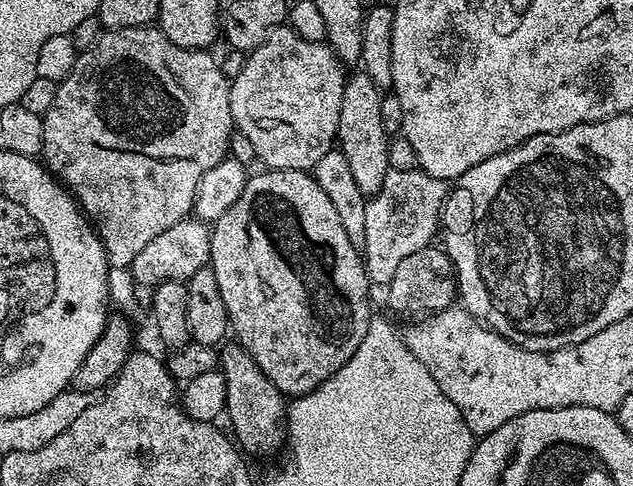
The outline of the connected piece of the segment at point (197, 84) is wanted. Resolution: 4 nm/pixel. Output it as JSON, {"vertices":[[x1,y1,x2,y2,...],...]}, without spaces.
{"vertices":[[152,25,105,30,94,41,94,45,90,45,90,49,77,54,74,69,70,69,68,76,56,84,54,105,50,105,50,109,42,116,44,121,42,159,47,170,68,188,72,198,79,203,81,211,87,215,89,223,96,228,96,236,102,241,104,252,108,254,109,268,131,268,134,257,138,257,138,253,142,253,143,247,149,241,154,241,158,233,166,233,170,225,189,218,196,202,198,181,202,181,202,177,206,177,206,173,210,173,210,169,214,169,214,165,218,165,229,154,228,146,234,130,230,113,230,80,222,73,217,56,208,54,212,53,207,50,191,51,182,45,174,45,174,41,170,41,159,28]]}

